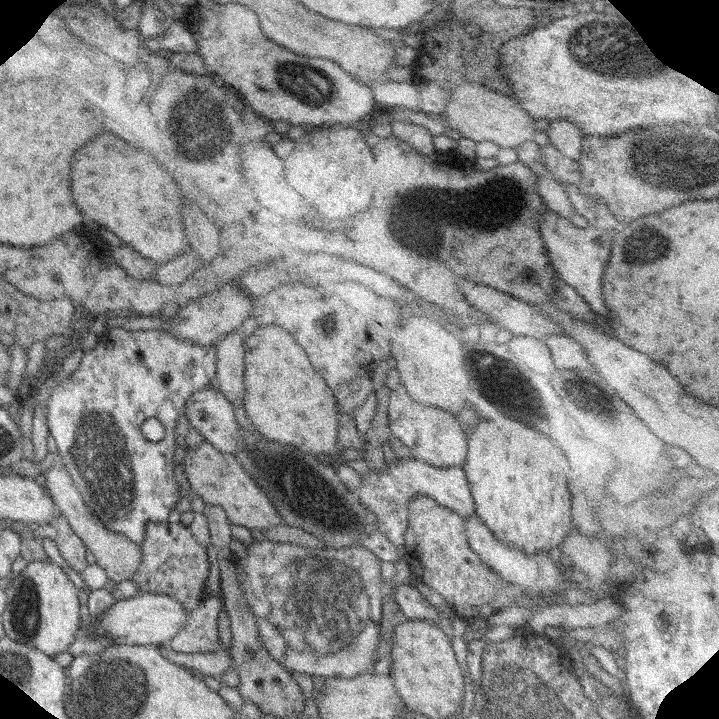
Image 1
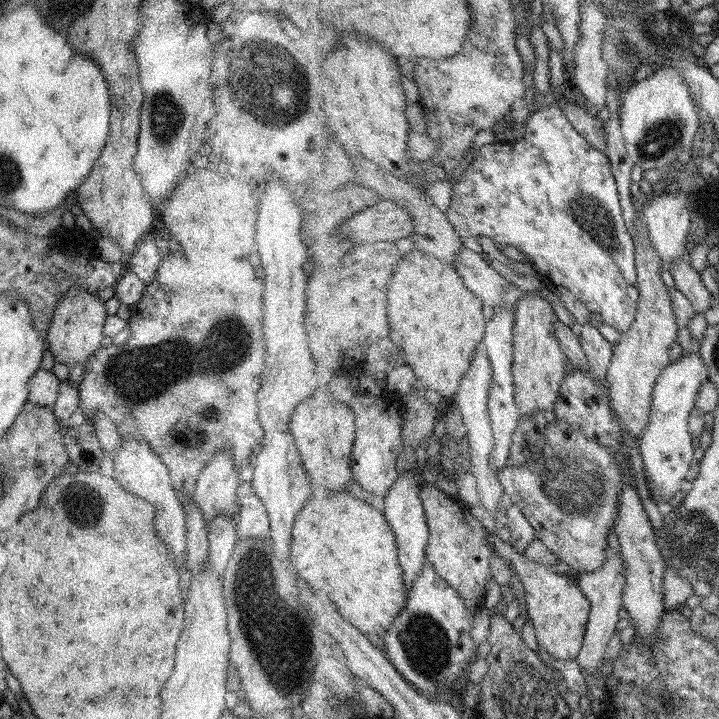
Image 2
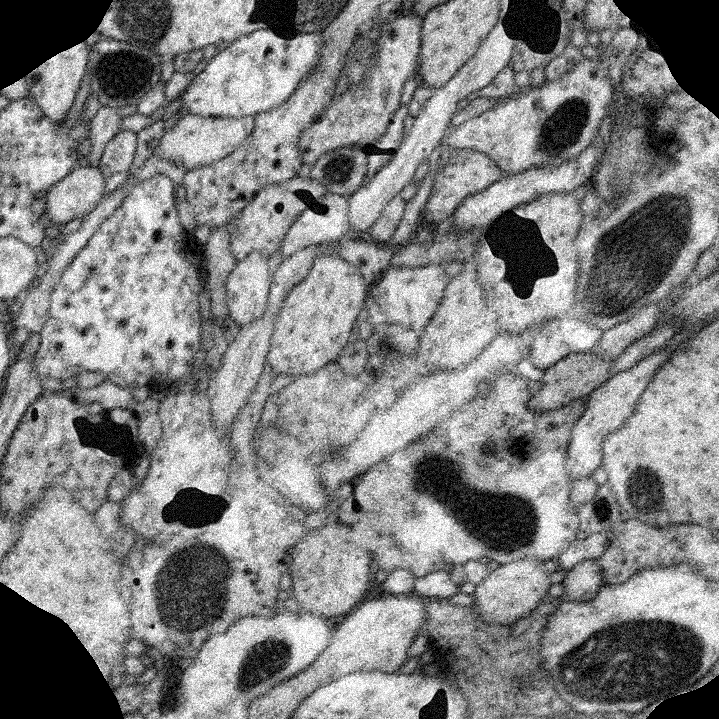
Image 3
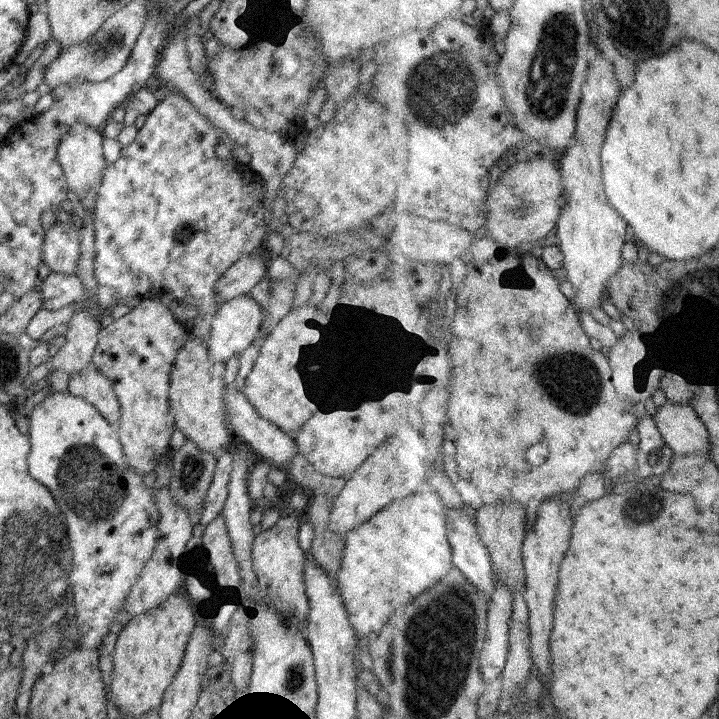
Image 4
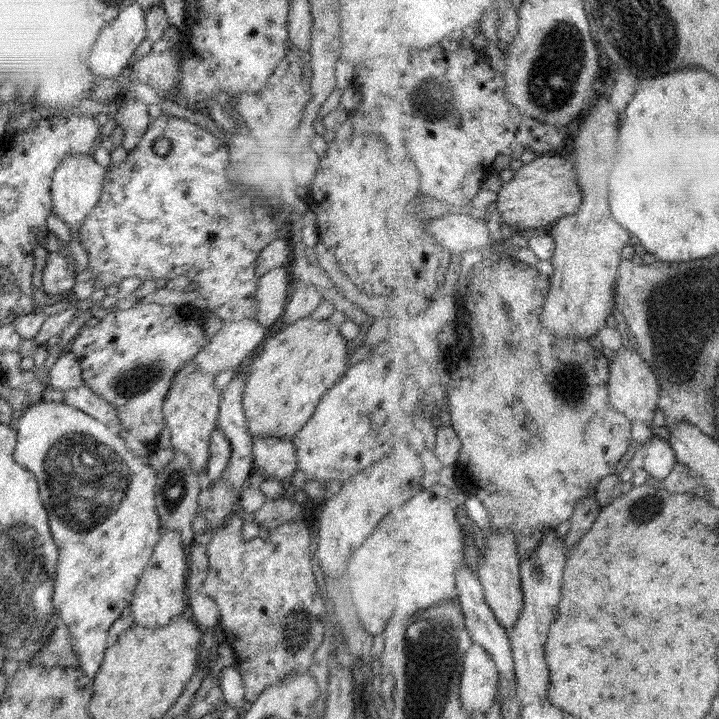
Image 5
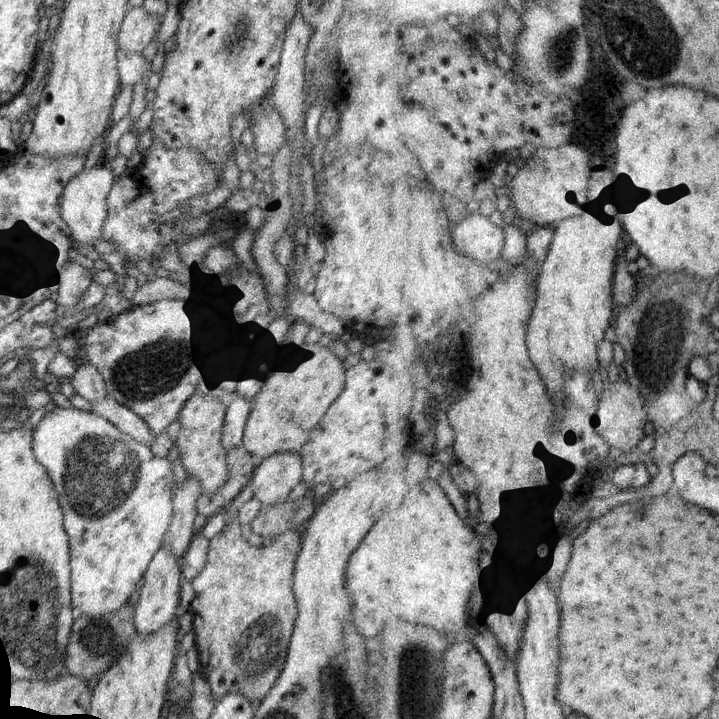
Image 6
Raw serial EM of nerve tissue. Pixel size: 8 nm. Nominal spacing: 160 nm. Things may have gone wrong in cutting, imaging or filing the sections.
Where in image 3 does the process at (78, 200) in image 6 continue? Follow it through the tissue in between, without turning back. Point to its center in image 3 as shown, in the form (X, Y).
(1, 269)

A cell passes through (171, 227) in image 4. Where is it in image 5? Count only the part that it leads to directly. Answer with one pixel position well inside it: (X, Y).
(172, 216)

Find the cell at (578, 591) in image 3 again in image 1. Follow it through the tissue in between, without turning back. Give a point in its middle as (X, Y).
(566, 134)

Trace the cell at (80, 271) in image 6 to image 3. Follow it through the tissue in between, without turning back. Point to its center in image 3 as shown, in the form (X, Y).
(72, 197)

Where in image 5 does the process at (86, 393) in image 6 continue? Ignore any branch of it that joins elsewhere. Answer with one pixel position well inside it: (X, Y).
(65, 374)

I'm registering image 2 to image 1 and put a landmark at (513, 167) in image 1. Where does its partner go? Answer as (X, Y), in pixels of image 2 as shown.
(106, 358)

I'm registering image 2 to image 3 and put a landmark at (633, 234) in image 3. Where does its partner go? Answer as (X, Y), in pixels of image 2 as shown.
(294, 648)

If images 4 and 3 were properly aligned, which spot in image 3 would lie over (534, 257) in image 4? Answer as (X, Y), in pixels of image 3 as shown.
(381, 561)

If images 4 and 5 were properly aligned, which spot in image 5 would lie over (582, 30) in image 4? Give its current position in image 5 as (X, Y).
(588, 40)

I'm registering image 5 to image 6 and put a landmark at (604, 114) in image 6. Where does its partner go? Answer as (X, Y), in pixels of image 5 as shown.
(605, 114)

